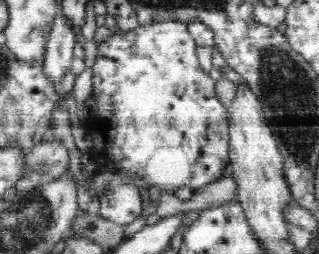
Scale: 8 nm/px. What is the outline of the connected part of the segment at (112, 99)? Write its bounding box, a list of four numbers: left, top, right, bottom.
[86,19,229,191]

